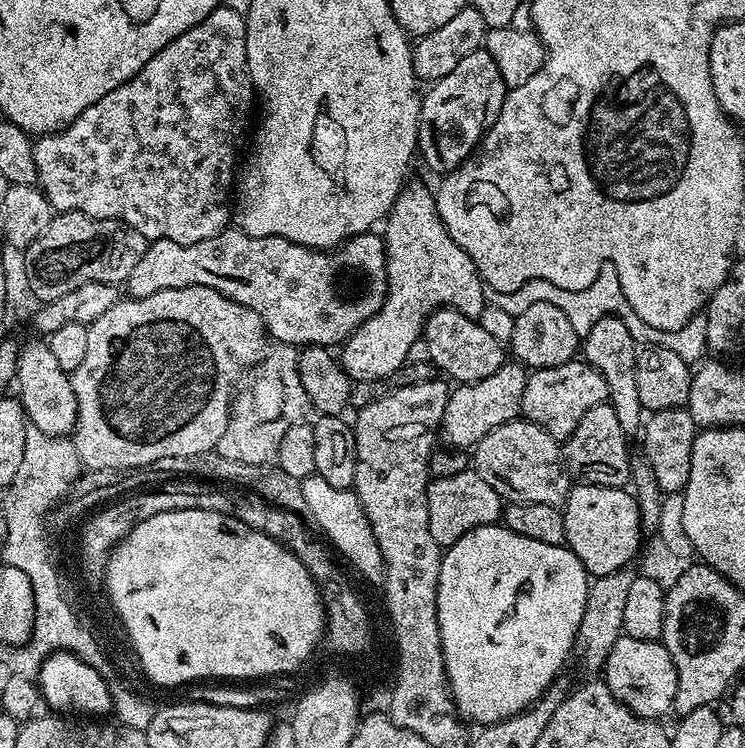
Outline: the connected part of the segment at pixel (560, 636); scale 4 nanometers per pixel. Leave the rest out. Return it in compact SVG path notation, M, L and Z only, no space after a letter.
M497 522L478 526L458 542L454 542L449 548L443 549L440 557L440 573L438 574L438 626L440 627L440 645L444 655L444 672L448 675L448 689L452 691L452 700L456 704L456 710L465 721L473 720L476 726L496 724L520 712L526 711L532 704L540 699L540 696L552 681L561 675L560 667L567 662L568 656L573 655L578 626L582 622L582 610L586 610L586 598L588 597L588 585L590 577L588 571L582 566L580 559L572 553L571 548L564 544L547 544L546 542L534 542L534 538L522 538L522 534L514 534L503 523Z

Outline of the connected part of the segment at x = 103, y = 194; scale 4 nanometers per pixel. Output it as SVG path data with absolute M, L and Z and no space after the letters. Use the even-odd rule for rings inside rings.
M223 6L215 8L214 11L206 18L202 18L202 22L198 26L194 26L190 30L186 30L186 34L182 34L178 38L174 38L174 42L170 42L162 50L158 50L158 54L154 54L154 58L150 58L150 62L146 62L146 66L142 66L142 70L137 76L127 80L124 84L120 84L114 90L110 90L110 94L106 94L98 102L94 102L82 114L78 114L78 118L74 118L74 122L69 124L67 128L46 136L41 136L32 145L32 153L34 154L34 166L38 170L38 185L44 197L50 202L50 206L57 213L62 212L81 212L87 216L93 216L95 220L118 220L122 224L127 224L128 227L138 230L138 234L142 234L149 242L154 240L169 240L170 242L178 242L179 244L197 244L203 240L214 238L219 232L225 231L230 224L230 197L234 192L234 177L238 172L238 164L236 168L236 155L240 152L240 143L244 140L244 131L248 128L248 115L252 112L252 104L254 108L254 89L252 79L248 73L248 59L246 58L246 30L248 29L245 17L234 10Z

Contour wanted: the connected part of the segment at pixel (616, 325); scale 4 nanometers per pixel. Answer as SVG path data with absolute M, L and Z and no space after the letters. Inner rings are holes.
M606 316L596 322L582 340L583 359L602 374L608 387L607 403L611 404L614 414L618 414L618 423L622 425L622 430L629 434L639 433L646 419L645 408L638 398L635 377L637 353L638 345L627 330L626 324L617 316Z

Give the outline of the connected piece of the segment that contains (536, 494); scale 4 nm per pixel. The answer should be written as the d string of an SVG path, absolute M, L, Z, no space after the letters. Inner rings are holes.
M517 418L490 430L474 449L474 470L508 504L563 505L570 491L570 477L564 467L562 448L555 436L529 420Z

